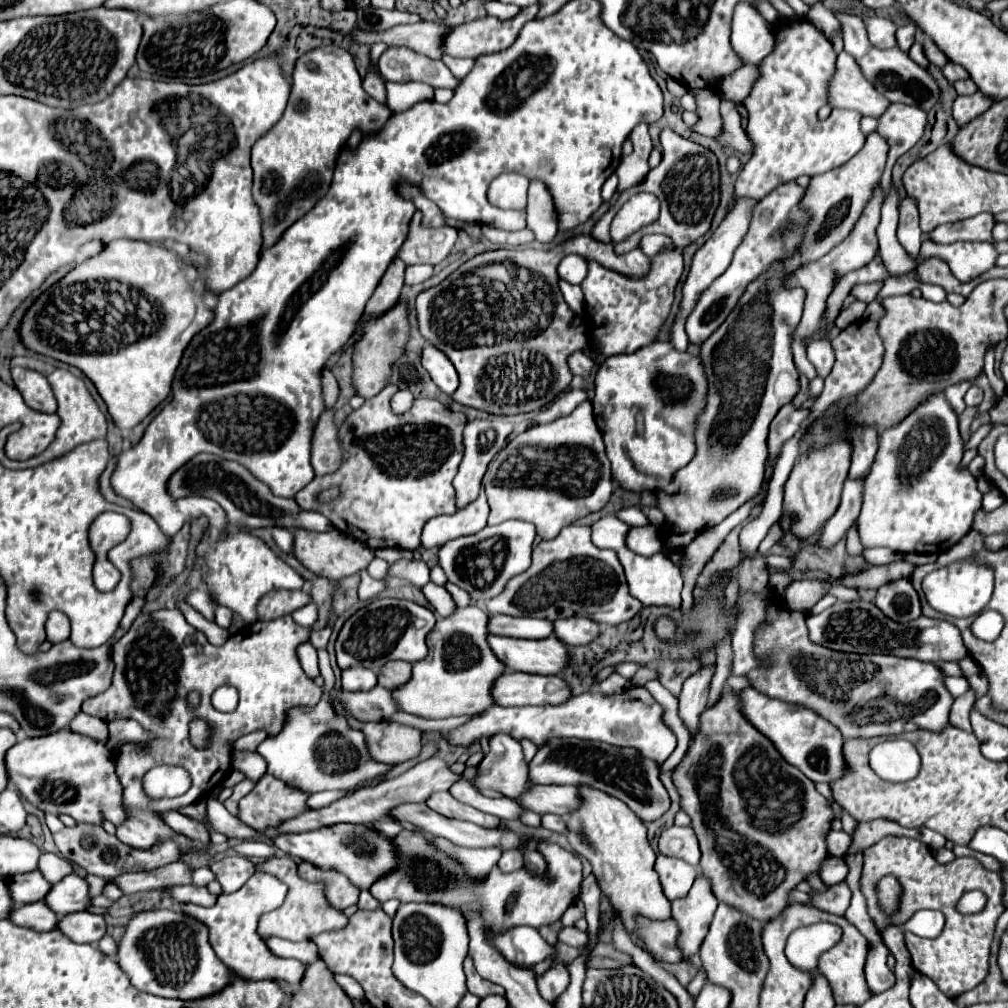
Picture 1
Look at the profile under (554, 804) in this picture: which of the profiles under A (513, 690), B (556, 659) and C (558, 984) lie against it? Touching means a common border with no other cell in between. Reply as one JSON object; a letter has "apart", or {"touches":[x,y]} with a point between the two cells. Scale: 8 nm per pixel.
{"A":"apart","B":"apart","C":"apart"}

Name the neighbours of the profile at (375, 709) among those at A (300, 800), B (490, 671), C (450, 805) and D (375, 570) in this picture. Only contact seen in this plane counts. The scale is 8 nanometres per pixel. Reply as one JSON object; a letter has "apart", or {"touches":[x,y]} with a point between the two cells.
{"A":"apart","B":{"touches":[395,701]},"C":"apart","D":"apart"}

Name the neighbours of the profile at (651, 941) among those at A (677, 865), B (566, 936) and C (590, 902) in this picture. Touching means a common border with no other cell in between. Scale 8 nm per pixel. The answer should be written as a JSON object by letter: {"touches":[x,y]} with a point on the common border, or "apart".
{"A":"apart","B":"apart","C":"apart"}

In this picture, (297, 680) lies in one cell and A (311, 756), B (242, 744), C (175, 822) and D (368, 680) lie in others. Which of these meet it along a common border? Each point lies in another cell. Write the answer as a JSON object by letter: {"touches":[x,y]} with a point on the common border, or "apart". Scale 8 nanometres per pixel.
{"A":{"touches":[296,706]},"B":{"touches":[247,734]},"C":{"touches":[164,821]},"D":"apart"}

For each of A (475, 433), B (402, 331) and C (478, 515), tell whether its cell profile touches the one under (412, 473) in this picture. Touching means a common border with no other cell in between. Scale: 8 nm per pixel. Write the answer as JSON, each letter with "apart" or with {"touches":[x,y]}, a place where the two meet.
{"A":{"touches":[459,465]},"B":{"touches":[377,392]},"C":{"touches":[430,519]}}

